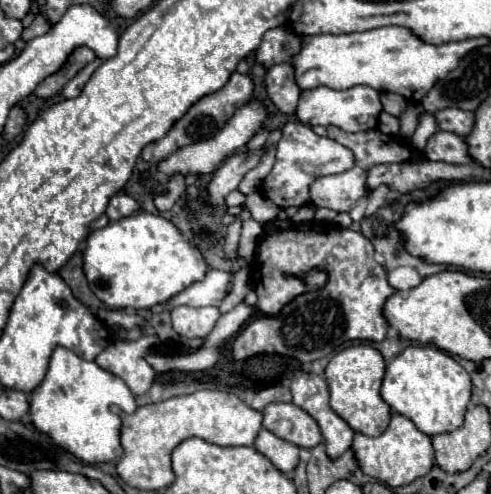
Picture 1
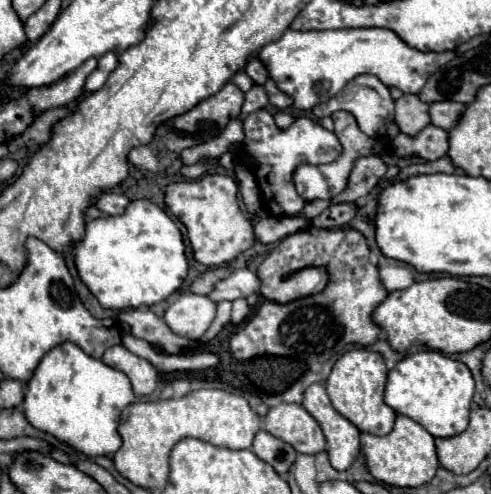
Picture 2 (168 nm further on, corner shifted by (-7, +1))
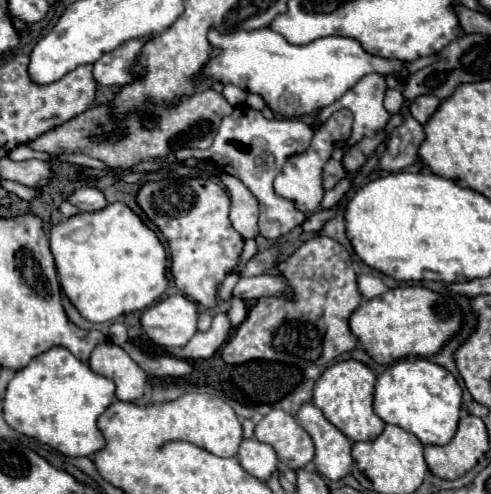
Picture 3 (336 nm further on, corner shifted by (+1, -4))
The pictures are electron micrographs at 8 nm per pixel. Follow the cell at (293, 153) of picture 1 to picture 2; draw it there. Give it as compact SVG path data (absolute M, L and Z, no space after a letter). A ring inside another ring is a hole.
M260 109L256 113L250 113L248 119L244 121L244 141L242 141L242 151L246 155L256 157L256 179L260 185L260 191L264 195L264 205L270 213L276 215L296 215L304 207L304 199L296 193L294 187L294 171L304 165L326 165L334 163L340 153L340 141L336 135L328 129L324 129L318 121L312 121L308 117L298 117L286 131L280 131L272 119L272 115L266 109Z

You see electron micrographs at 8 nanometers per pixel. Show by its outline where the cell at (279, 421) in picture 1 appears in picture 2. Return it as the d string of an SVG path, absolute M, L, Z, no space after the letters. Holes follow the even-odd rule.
M280 403L272 407L264 419L264 429L290 443L298 453L314 455L326 447L326 437L318 421L296 403Z

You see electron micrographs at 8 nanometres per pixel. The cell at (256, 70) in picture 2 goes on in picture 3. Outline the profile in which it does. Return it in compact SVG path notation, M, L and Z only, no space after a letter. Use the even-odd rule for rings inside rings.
M226 84L224 90L222 90L222 96L228 100L228 104L236 106L236 104L242 104L246 100L246 92L242 88L236 88L232 84Z

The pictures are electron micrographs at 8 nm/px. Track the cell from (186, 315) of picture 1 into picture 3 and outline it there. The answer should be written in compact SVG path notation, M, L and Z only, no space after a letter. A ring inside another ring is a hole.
M184 294L166 296L140 316L140 326L146 336L164 348L182 348L196 334L198 310Z

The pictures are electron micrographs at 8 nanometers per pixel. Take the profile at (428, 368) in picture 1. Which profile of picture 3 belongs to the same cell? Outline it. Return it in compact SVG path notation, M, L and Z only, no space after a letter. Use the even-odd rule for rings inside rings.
M424 358L398 360L388 366L376 380L374 412L386 422L414 434L424 446L448 444L458 428L458 412L462 404L462 390L456 378L442 366Z

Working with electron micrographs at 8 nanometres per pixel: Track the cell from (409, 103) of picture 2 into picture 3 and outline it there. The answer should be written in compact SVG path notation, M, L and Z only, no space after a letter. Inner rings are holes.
M388 90L386 92L386 98L384 98L384 108L390 112L390 114L396 114L400 110L404 102L404 96L400 90Z

